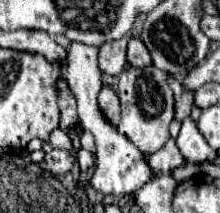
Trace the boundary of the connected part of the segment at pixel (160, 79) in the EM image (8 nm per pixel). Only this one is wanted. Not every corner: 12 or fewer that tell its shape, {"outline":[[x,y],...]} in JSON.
{"outline":[[167,72],[119,74],[117,130],[145,156],[169,140],[173,92]]}

